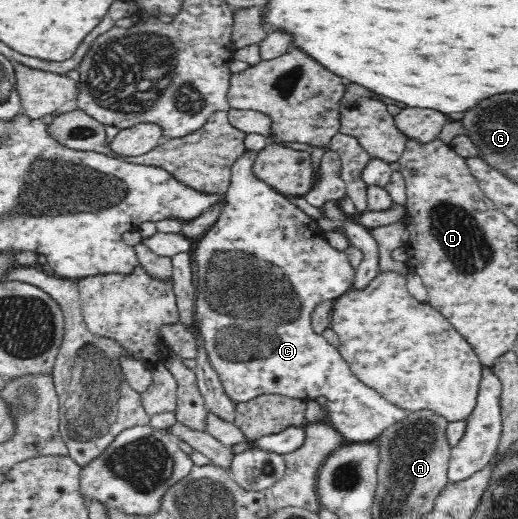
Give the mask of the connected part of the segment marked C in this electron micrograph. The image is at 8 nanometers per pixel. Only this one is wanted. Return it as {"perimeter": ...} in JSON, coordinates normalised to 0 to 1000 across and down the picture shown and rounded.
{"perimeter":[[[475,258],[471,266],[471,283],[475,291],[463,297],[444,324],[444,353],[440,364],[432,370],[436,376],[436,393],[431,397],[431,412],[423,424],[411,432],[409,439],[400,443],[388,457],[376,464],[371,484],[376,507],[376,541],[378,541],[378,582],[375,597],[376,624],[388,647],[390,669],[402,682],[407,705],[419,715],[423,732],[431,742],[434,759],[454,776],[481,775],[485,767],[496,767],[504,759],[539,759],[566,769],[610,769],[625,763],[635,769],[635,813],[666,842],[670,852],[712,852],[724,850],[745,825],[786,805],[788,792],[751,776],[739,763],[732,761],[714,744],[697,736],[656,684],[653,672],[639,667],[635,659],[624,653],[624,647],[608,644],[600,632],[600,601],[604,593],[616,590],[624,578],[645,580],[662,566],[680,557],[683,530],[687,520],[678,514],[670,491],[664,484],[651,482],[627,466],[625,445],[620,443],[620,428],[612,426],[585,410],[577,399],[569,399],[554,378],[544,376],[531,360],[523,360],[508,345],[496,343],[488,333],[492,303],[498,291],[514,283],[519,272],[502,258]]]}

